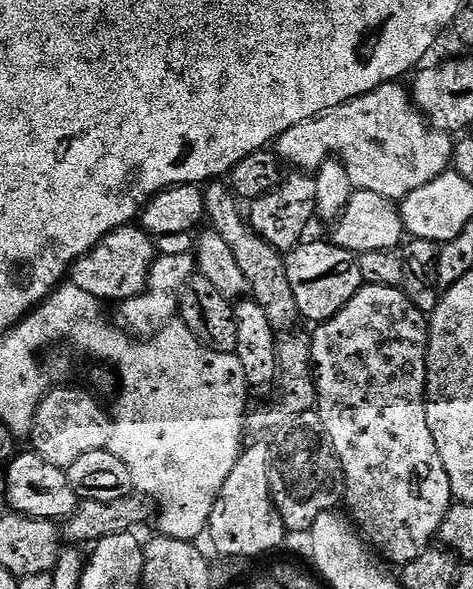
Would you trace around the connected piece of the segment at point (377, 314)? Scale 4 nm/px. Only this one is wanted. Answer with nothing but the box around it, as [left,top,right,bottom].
[311,284,454,565]

